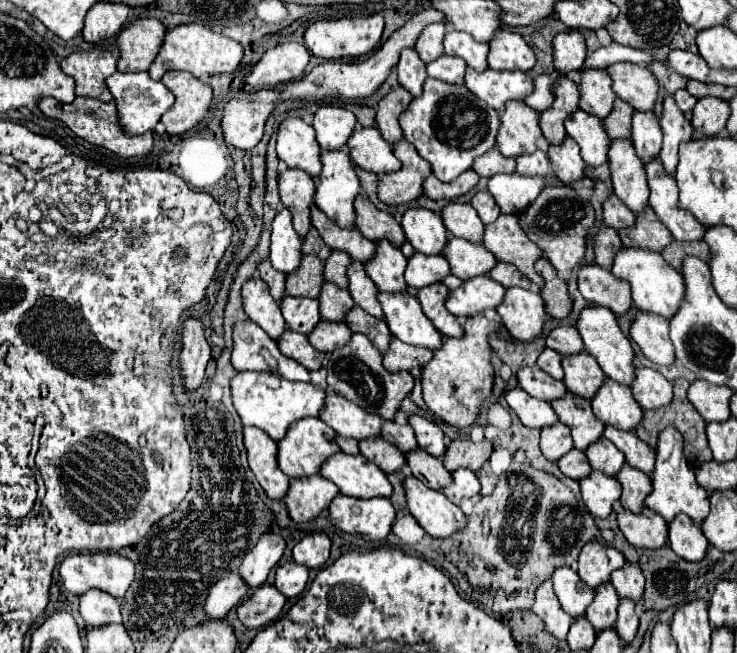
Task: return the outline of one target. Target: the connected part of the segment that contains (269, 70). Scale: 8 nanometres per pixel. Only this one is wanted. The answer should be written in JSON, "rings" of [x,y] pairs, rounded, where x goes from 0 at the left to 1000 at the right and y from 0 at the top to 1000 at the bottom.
{"rings":[[[384,66],[370,75],[362,75],[343,109],[335,115],[335,130],[351,133],[373,133],[379,127],[400,124],[411,115],[422,84],[406,66]]]}

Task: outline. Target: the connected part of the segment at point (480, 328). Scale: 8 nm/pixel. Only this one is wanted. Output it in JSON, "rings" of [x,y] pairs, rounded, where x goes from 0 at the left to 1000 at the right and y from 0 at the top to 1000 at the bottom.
{"rings":[[[642,482],[631,495],[628,519],[604,519],[601,531],[588,541],[588,550],[574,562],[574,611],[579,623],[604,648],[620,657],[636,657],[655,623],[669,605],[672,565],[666,559],[669,531],[664,525],[666,510],[677,510],[680,495],[664,492],[658,482]]]}

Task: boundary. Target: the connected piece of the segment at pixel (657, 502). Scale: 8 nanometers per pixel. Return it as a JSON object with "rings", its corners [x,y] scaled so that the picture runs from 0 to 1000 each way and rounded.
{"rings":[[[905,654],[894,666],[891,709],[889,709],[883,737],[886,737],[886,755],[875,764],[875,773],[883,783],[894,786],[905,801],[910,801],[910,795],[916,795],[916,789],[921,789],[921,786],[935,789],[946,804],[954,801],[954,795],[959,792],[959,783],[962,783],[962,755],[954,746],[948,746],[943,724],[927,697],[927,669],[913,654]]]}

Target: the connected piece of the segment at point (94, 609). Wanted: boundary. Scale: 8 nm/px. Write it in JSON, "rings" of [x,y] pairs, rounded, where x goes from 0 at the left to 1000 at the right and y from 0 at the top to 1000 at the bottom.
{"rings":[[[118,905],[110,911],[110,945],[118,954],[118,963],[140,960],[145,954],[164,954],[164,936],[159,917],[142,905]]]}

